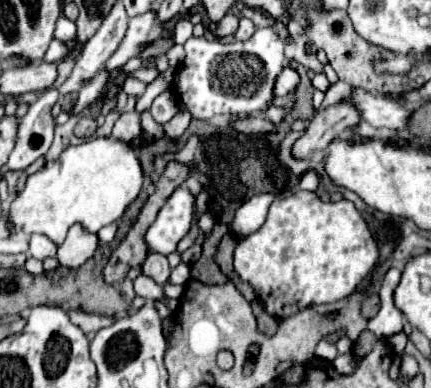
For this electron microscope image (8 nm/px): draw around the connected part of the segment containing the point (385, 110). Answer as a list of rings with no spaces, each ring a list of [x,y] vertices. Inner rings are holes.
[[[355,88],[351,92],[351,98],[355,100],[355,106],[359,108],[363,120],[367,120],[375,128],[389,128],[389,130],[405,132],[409,118],[415,112],[407,104],[397,104],[381,94],[365,92],[361,88]]]

